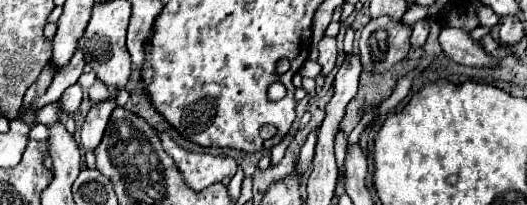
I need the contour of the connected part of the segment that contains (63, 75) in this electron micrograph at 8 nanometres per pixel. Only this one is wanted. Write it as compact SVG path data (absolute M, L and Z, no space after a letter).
M77 50L77 52L71 56L69 64L63 66L63 68L59 68L59 70L55 72L51 86L47 88L47 92L45 92L43 96L39 96L39 98L31 104L31 110L39 110L39 108L43 108L43 106L47 106L47 104L57 102L57 100L61 98L61 94L63 94L69 86L73 86L73 84L77 82L77 78L79 78L81 72L83 72L83 66L85 66L85 58L83 58L81 52Z

